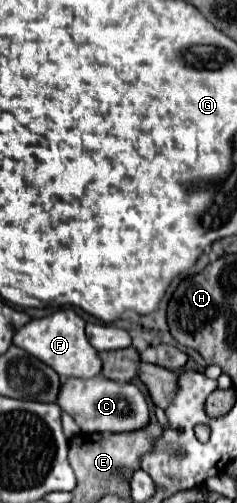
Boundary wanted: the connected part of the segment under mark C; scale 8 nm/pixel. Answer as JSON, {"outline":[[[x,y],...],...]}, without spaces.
{"outline":[[[95,376],[91,380],[69,378],[59,392],[57,404],[67,412],[81,432],[135,432],[149,424],[149,406],[143,392],[135,384],[119,384],[103,376]]]}

